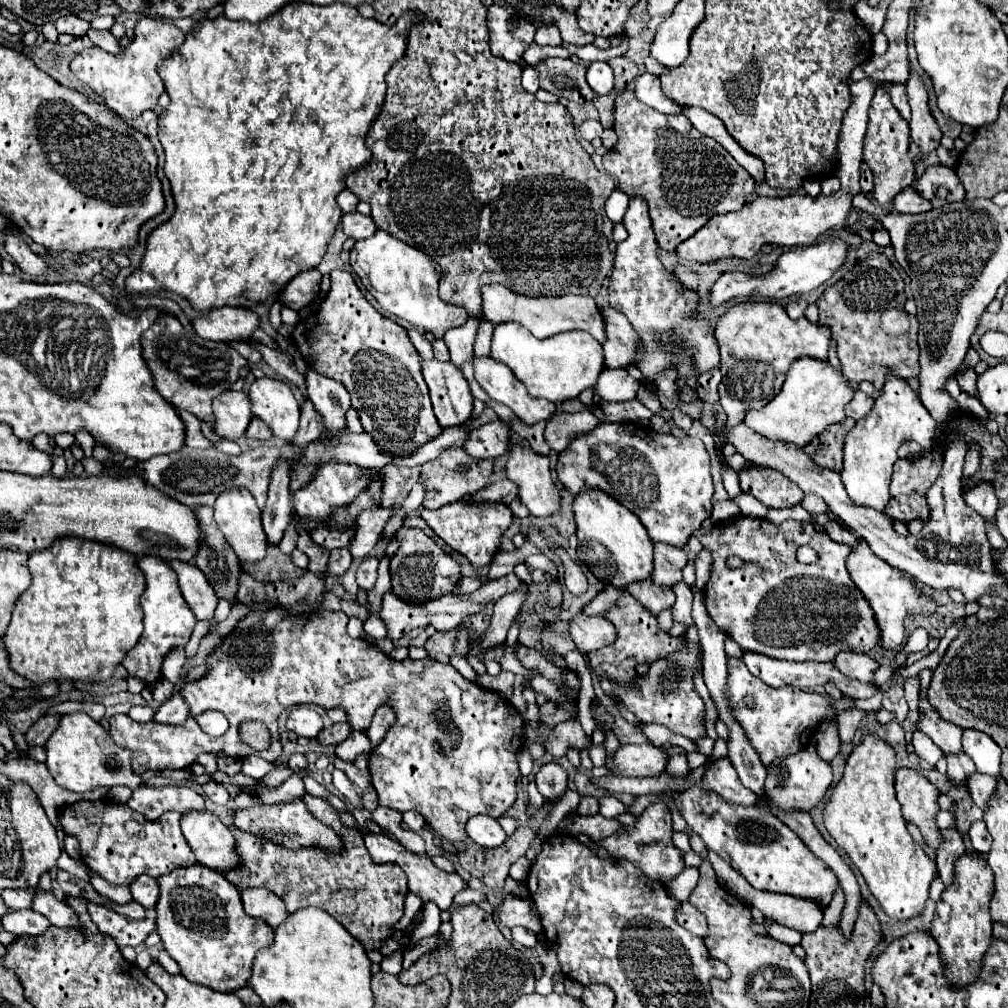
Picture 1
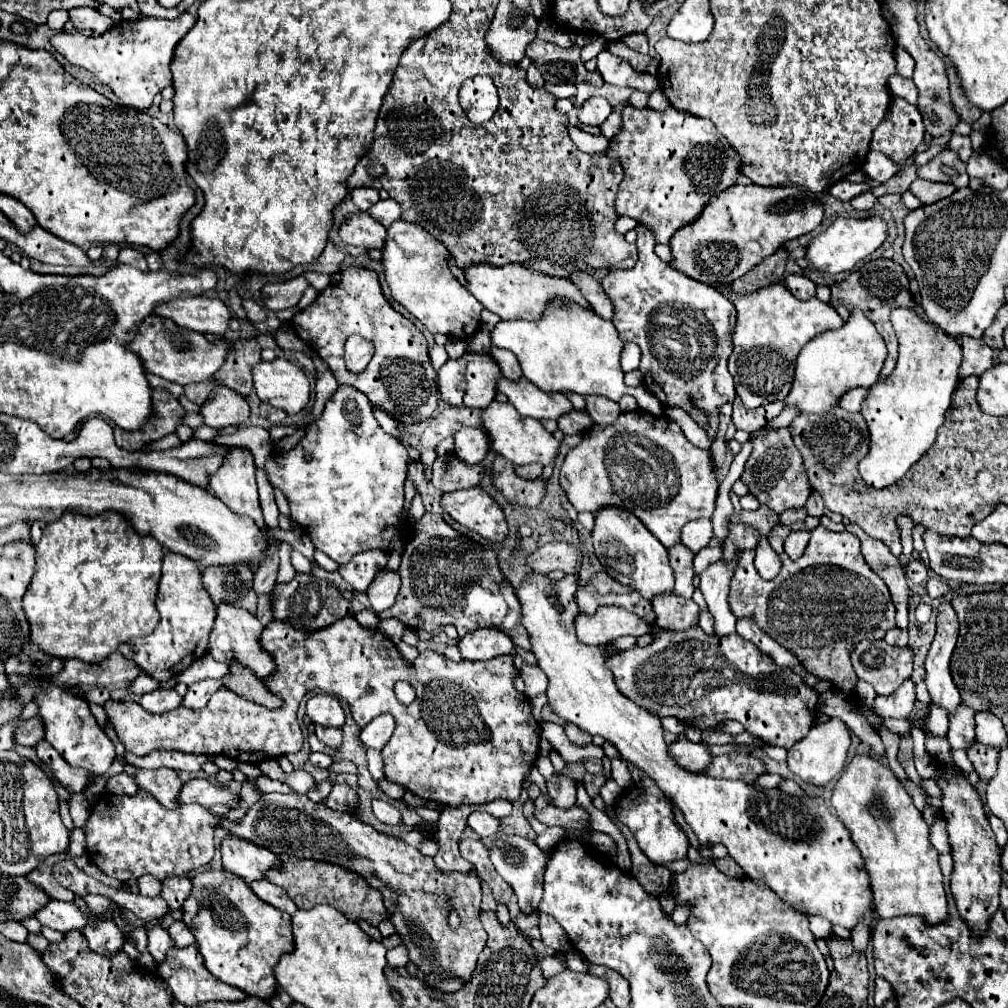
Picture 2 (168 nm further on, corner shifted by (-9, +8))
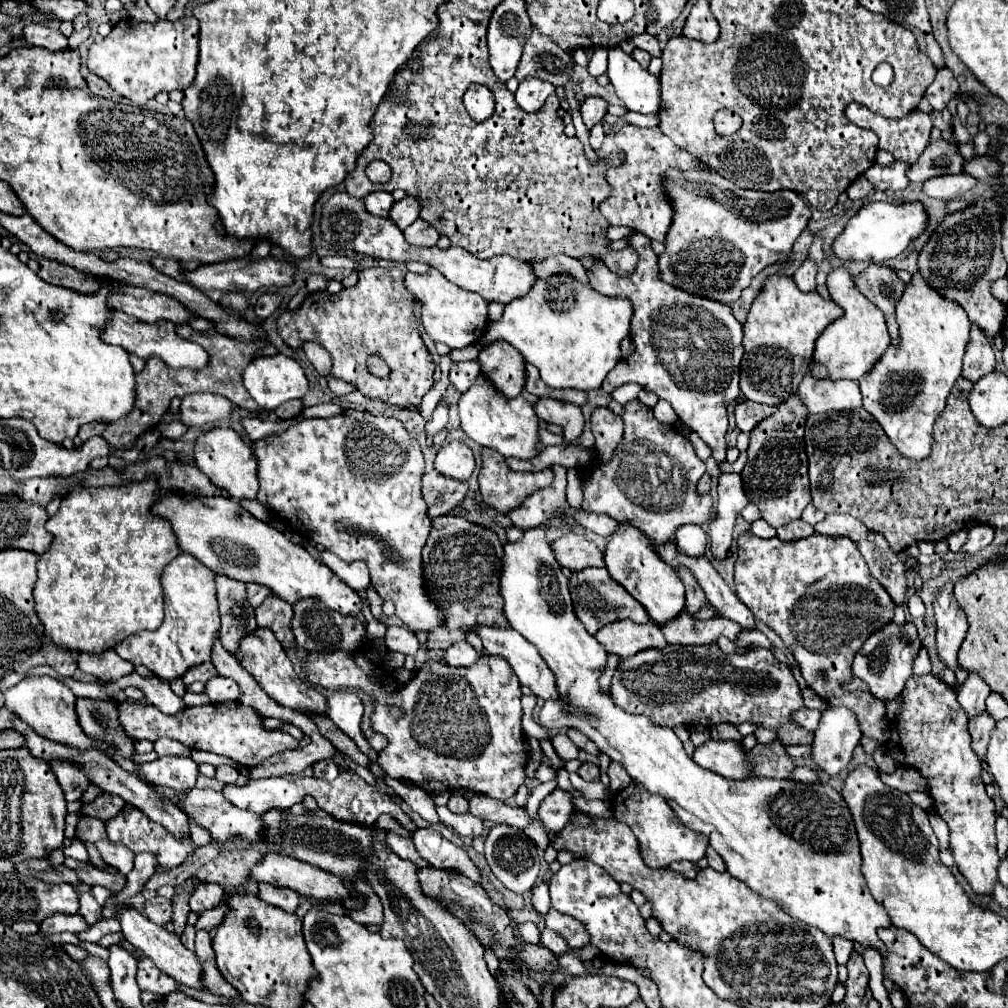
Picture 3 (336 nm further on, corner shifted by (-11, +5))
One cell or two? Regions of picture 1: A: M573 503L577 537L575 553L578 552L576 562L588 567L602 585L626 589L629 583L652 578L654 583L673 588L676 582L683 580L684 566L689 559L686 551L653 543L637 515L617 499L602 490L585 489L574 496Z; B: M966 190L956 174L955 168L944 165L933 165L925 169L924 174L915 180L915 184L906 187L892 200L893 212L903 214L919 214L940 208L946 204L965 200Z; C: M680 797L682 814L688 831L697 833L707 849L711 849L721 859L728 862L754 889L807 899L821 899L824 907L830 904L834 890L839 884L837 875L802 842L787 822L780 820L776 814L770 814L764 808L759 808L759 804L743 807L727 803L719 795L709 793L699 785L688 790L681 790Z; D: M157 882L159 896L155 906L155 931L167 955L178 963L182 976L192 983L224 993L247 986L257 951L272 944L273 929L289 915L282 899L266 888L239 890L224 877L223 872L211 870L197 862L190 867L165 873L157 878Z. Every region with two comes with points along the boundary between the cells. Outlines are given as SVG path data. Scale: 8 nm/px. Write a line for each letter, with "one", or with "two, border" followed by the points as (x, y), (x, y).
A: two, border (653, 543), (652, 560), (651, 577)
B: two, border (913, 185), (923, 197), (932, 208)
C: one
D: two, border (241, 890), (239, 895), (242, 908), (251, 916), (261, 918), (272, 929)

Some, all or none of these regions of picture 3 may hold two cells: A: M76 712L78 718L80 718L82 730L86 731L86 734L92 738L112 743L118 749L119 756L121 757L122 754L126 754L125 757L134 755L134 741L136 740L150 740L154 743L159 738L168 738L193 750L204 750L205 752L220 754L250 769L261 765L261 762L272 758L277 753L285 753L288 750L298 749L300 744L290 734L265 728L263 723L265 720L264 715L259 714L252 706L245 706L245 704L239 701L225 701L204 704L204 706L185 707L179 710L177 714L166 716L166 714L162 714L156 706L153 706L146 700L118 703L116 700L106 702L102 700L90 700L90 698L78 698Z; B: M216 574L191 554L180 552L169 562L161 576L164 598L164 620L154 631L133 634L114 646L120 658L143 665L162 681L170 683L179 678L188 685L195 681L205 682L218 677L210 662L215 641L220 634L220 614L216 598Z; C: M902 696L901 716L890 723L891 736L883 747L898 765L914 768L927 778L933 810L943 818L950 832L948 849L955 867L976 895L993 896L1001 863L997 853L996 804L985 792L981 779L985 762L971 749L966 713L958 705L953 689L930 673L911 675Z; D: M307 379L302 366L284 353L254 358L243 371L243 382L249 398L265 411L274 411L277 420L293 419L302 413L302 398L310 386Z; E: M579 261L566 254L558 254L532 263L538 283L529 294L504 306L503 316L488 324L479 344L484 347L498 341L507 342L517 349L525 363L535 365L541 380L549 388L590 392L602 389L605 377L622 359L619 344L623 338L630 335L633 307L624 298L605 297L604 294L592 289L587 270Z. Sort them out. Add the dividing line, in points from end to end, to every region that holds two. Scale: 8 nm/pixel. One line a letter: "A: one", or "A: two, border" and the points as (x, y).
A: two, border (118, 703), (116, 705), (117, 720), (124, 733), (133, 741)
B: two, border (209, 661), (191, 666), (182, 677)
C: one
D: two, border (301, 399), (292, 399), (280, 403), (273, 410)
E: two, border (538, 278), (566, 274), (589, 287)

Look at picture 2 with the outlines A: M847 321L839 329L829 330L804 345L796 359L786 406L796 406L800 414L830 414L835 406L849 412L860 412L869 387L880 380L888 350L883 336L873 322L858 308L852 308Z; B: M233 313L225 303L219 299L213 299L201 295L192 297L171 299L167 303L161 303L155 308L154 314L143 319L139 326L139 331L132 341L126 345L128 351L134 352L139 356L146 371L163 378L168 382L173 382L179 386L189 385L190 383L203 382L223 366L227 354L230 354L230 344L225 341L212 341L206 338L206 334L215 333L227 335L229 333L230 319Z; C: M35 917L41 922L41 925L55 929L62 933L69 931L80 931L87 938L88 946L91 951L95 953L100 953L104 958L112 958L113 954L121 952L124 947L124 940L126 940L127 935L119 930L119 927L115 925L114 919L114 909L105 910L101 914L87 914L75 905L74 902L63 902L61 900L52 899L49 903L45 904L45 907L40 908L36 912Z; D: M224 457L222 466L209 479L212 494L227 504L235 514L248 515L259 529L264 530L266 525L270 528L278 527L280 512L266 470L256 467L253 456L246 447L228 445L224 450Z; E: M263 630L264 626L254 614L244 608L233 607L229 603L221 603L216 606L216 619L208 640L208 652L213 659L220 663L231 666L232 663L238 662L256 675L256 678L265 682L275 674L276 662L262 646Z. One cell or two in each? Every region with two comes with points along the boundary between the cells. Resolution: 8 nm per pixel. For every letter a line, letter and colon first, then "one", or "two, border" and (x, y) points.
A: two, border (867, 390), (863, 387), (849, 389), (838, 400), (838, 405)
B: two, border (154, 314), (170, 318), (180, 326), (205, 334)
C: two, border (112, 920), (110, 918), (97, 919), (94, 922), (90, 922), (83, 931)
D: two, border (256, 467), (255, 482), (257, 494), (261, 513), (266, 524)
E: one

